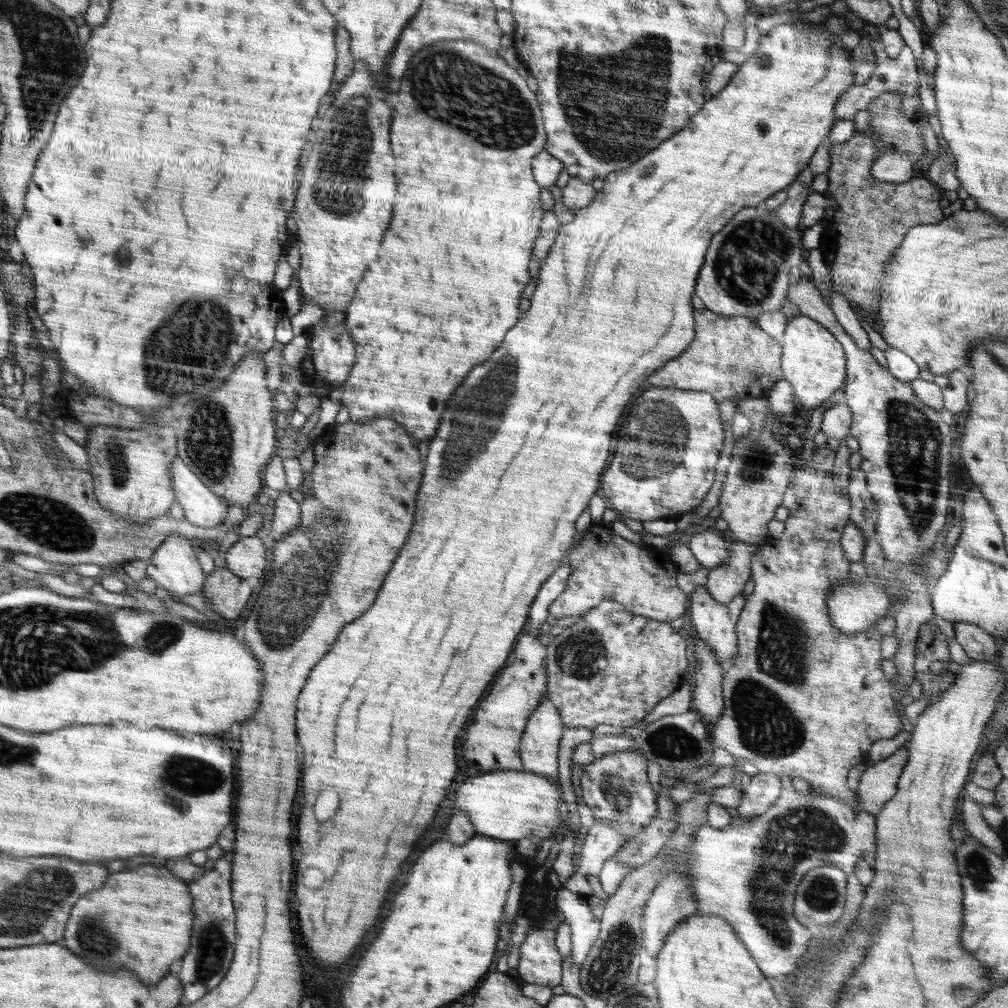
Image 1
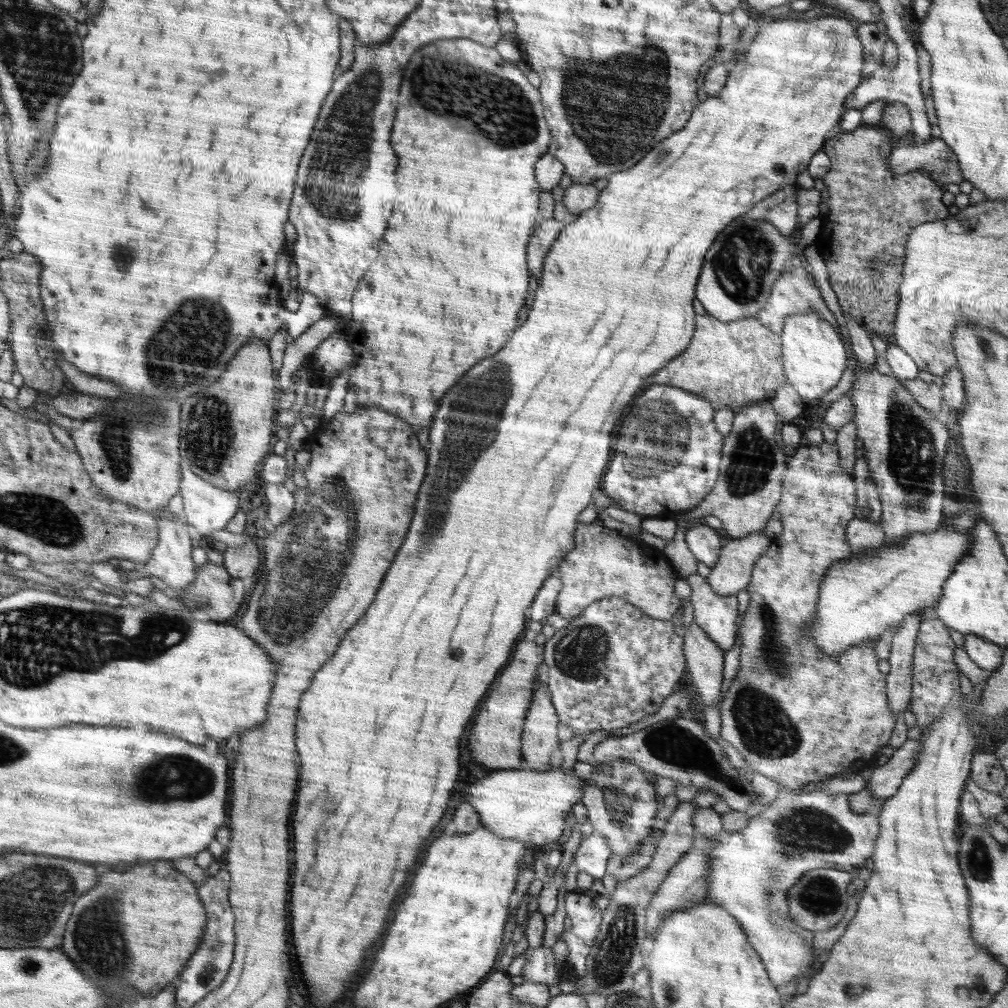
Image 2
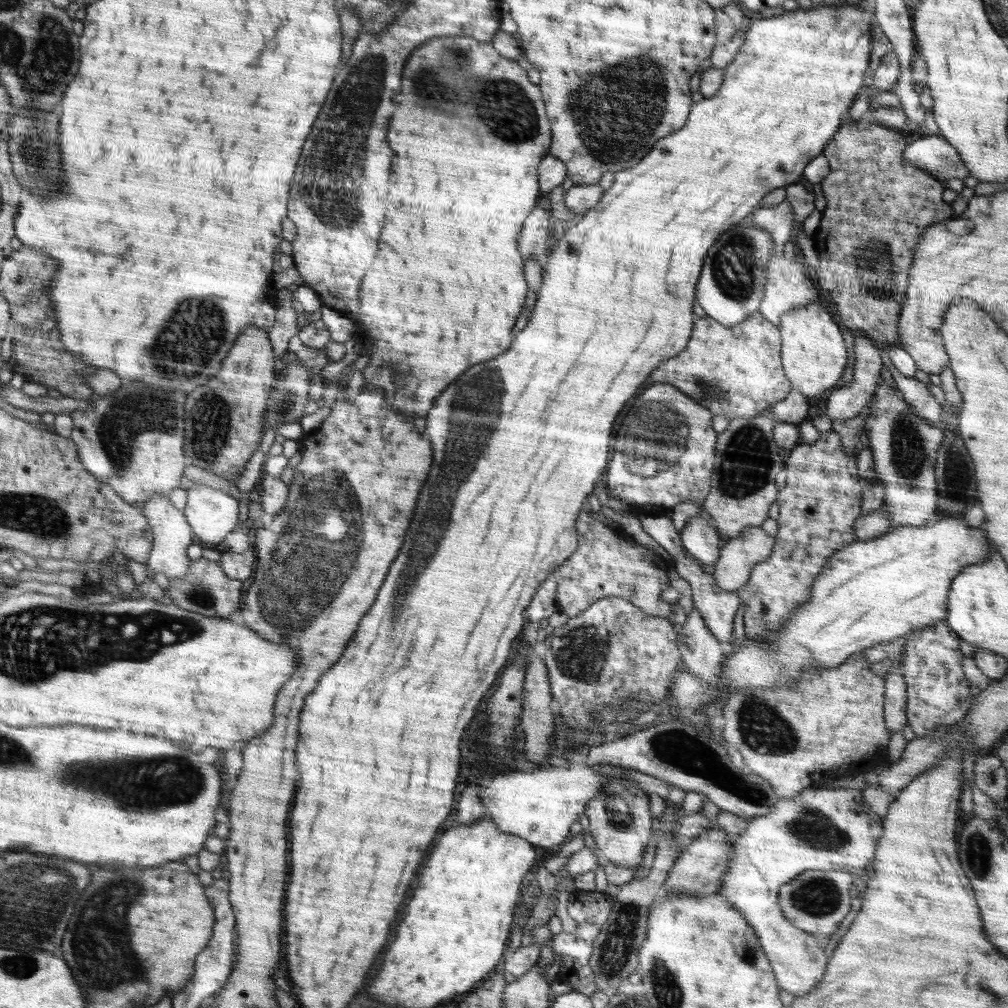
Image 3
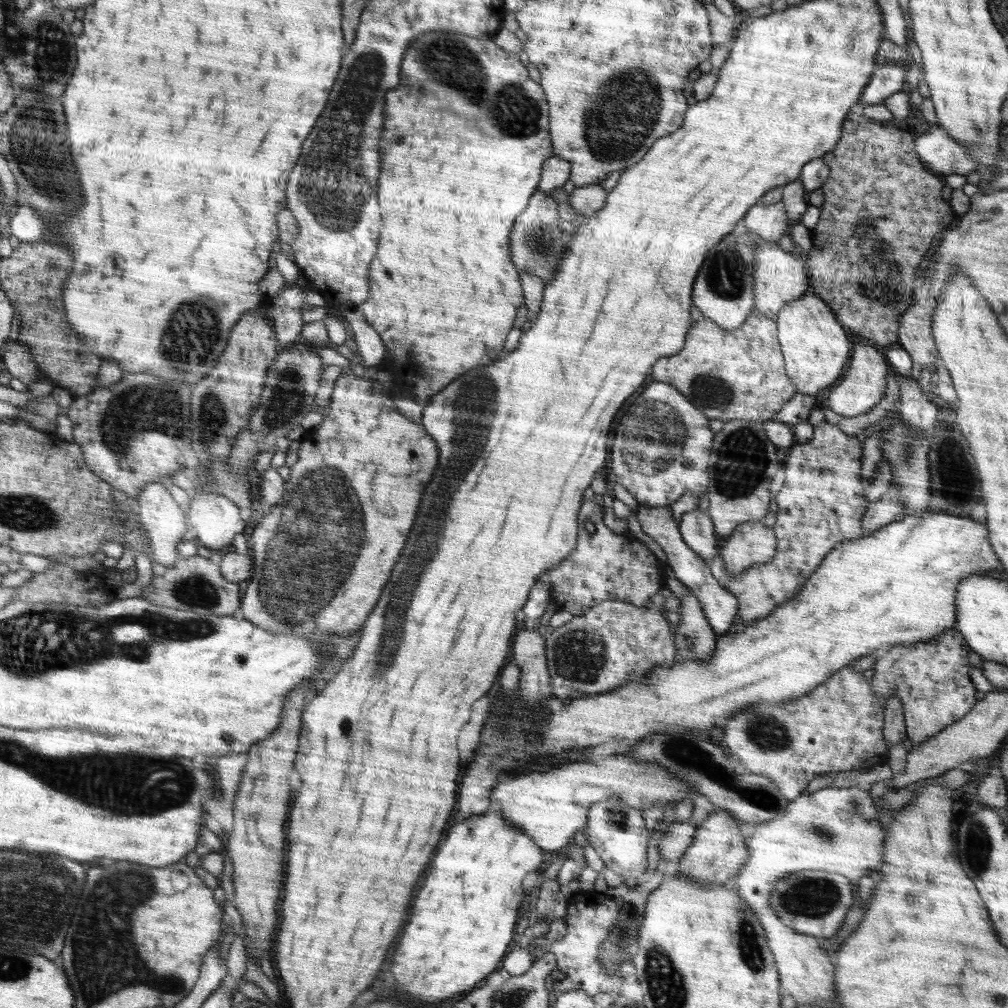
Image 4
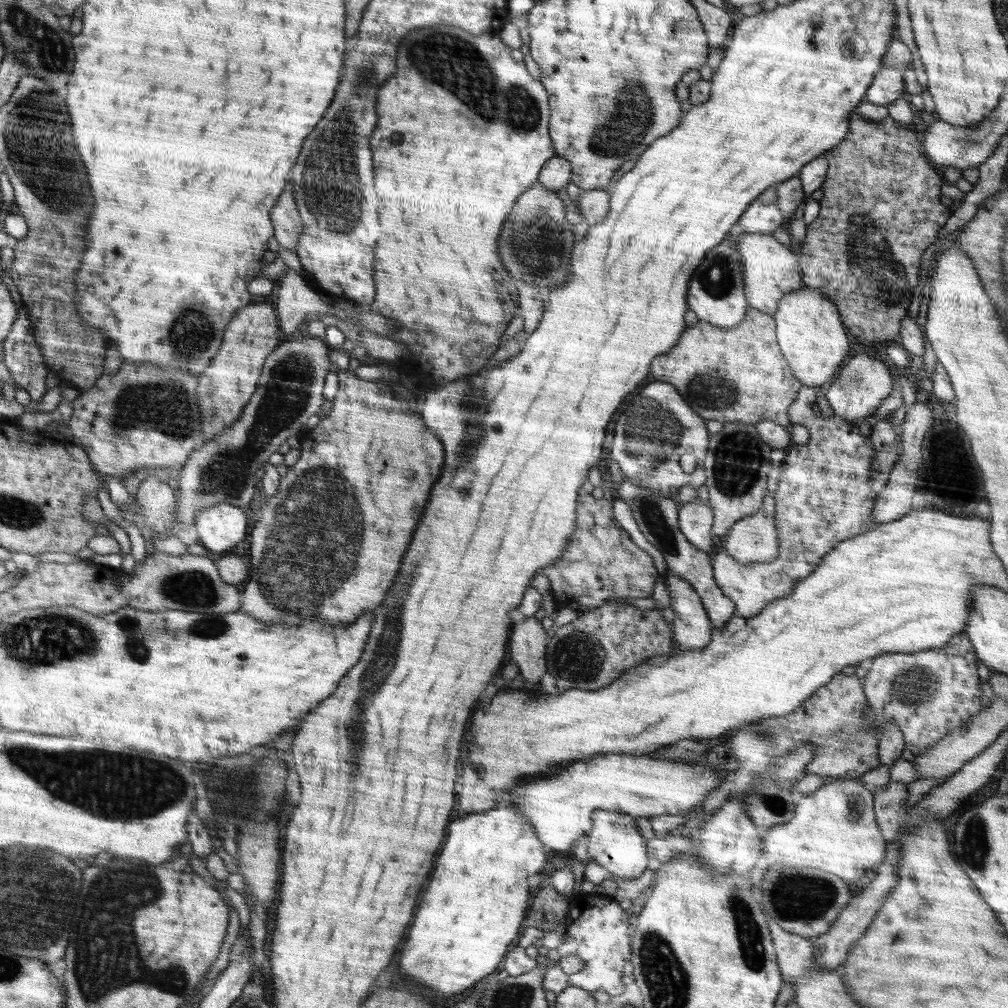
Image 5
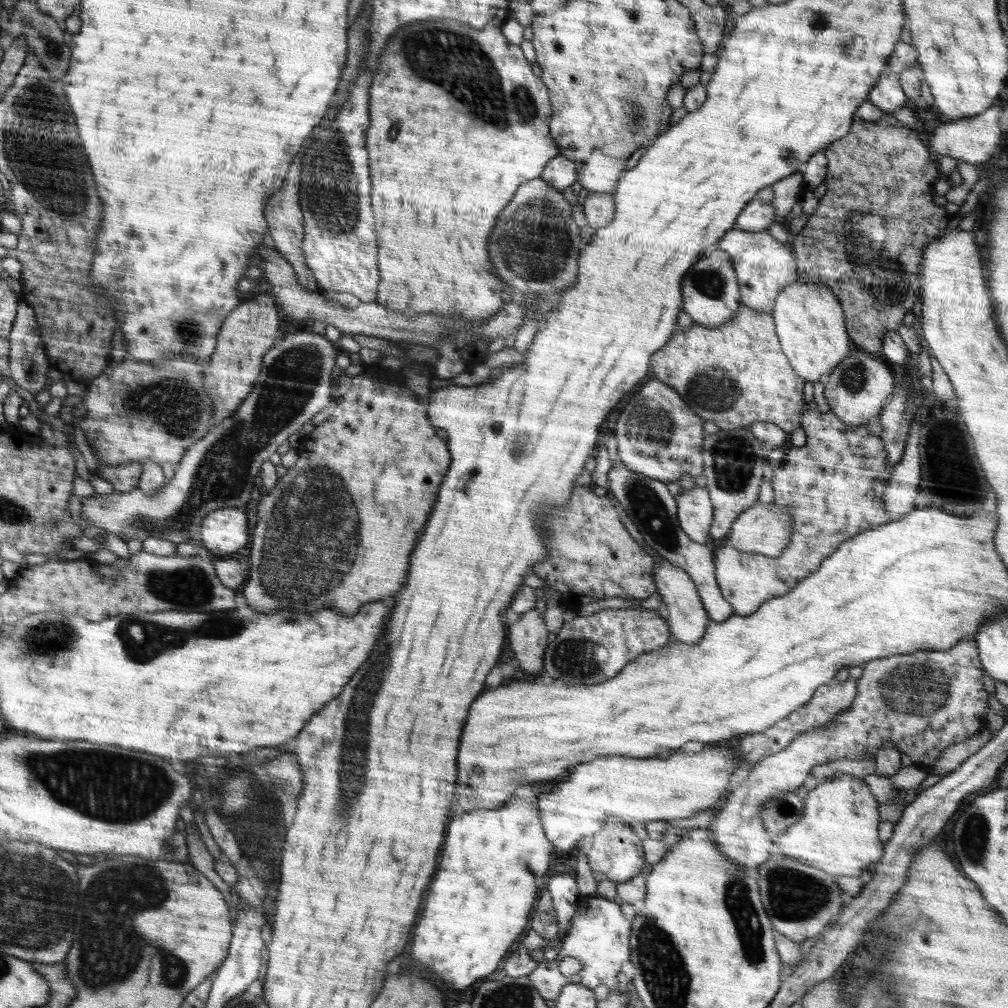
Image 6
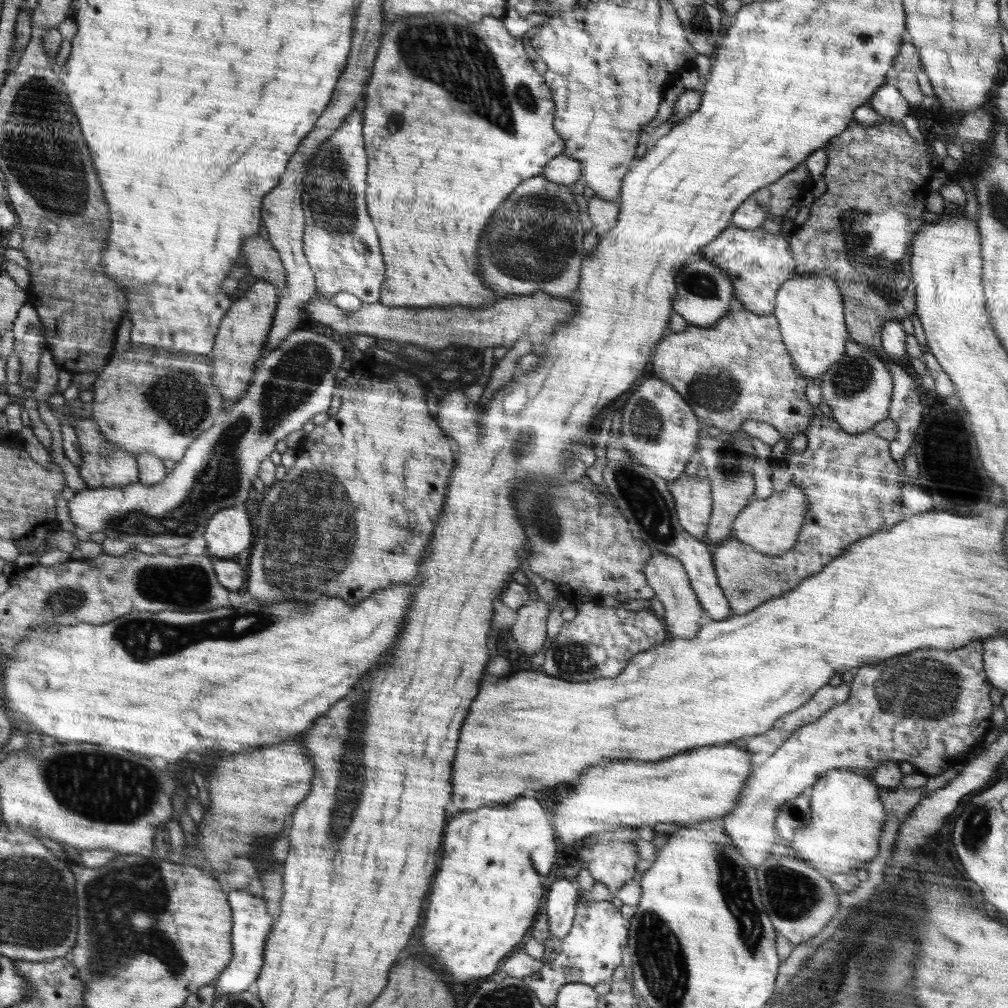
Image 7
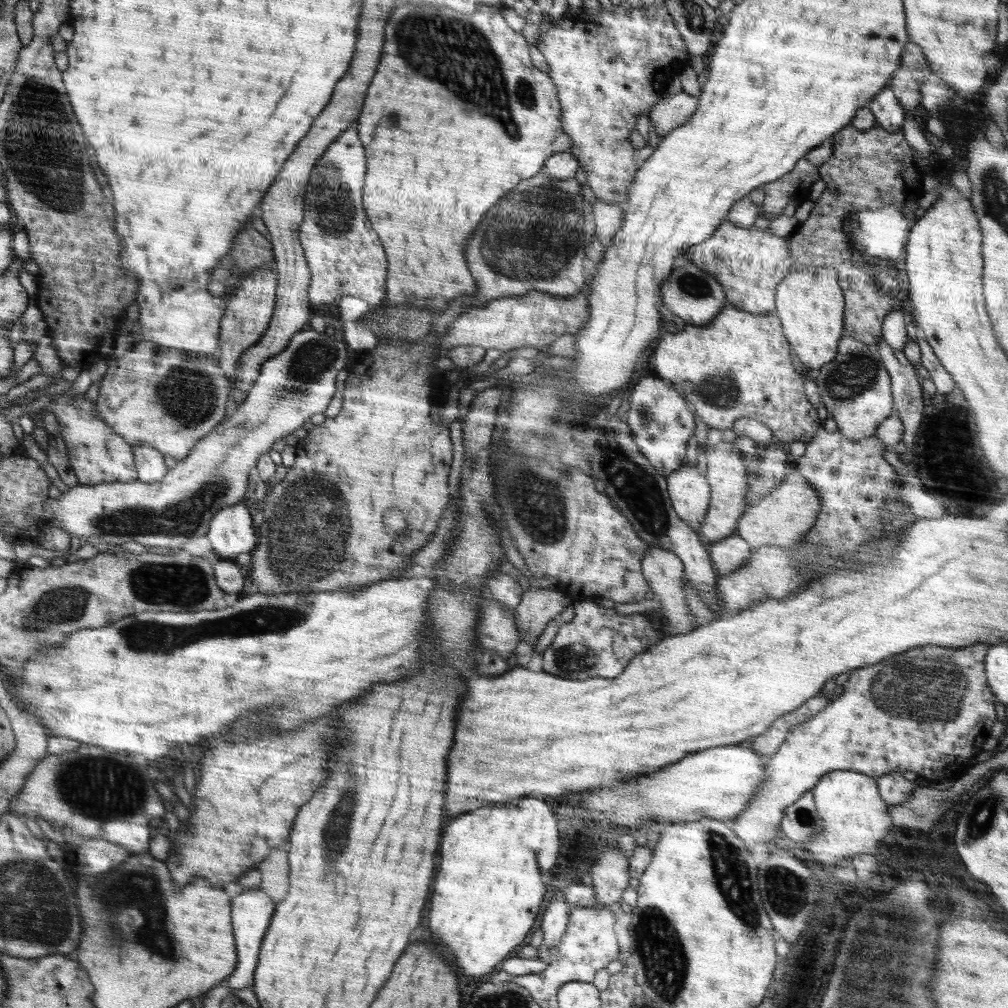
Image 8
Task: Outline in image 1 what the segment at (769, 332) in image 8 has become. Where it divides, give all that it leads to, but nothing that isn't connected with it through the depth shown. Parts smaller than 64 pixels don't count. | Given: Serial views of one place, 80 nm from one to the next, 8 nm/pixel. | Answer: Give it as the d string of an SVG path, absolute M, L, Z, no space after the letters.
M711 310L694 312L694 341L674 360L646 378L644 390L650 386L703 391L720 403L724 398L768 396L776 383L783 380L780 341L766 334L755 320L738 316L719 316Z

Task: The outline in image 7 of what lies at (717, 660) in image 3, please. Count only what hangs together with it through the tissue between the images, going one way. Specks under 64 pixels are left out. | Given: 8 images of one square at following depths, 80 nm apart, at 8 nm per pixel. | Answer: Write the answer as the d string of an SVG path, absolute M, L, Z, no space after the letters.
M652 553L652 556L646 561L643 568L646 575L648 586L655 592L656 598L664 606L664 623L671 638L682 637L690 638L696 636L704 624L702 614L704 609L698 600L697 594L692 590L688 573L683 564L674 557L664 553Z

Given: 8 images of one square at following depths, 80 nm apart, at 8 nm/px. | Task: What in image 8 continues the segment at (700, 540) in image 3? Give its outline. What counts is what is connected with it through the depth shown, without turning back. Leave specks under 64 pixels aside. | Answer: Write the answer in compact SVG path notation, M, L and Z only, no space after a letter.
M686 464L666 477L667 491L676 514L696 532L706 516L711 489L698 469Z

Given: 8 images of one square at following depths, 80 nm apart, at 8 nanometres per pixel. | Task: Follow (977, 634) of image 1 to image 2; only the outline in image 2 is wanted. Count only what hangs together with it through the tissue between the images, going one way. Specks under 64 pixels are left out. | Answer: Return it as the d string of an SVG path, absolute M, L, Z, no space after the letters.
M963 635L966 652L970 660L990 674L997 670L1003 661L1003 649L985 638L976 635Z

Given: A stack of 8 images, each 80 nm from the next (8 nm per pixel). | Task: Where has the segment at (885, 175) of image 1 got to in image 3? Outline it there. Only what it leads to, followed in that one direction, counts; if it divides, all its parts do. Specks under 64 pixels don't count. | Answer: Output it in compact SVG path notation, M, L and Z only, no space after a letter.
M924 134L913 141L903 150L903 161L912 163L943 183L950 178L963 180L970 175L958 151L941 134Z

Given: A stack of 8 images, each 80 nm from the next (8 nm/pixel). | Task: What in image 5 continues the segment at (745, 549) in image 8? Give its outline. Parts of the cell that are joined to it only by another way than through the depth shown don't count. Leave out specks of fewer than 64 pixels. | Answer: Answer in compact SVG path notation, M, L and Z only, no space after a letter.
M803 386L796 400L790 404L788 418L792 424L800 424L809 430L809 441L804 445L794 445L792 452L785 454L782 478L778 482L775 495L775 523L779 534L778 556L771 561L736 562L727 550L716 549L711 563L716 584L735 604L735 614L742 617L757 615L769 602L789 595L803 578L814 572L822 560L839 542L867 533L876 524L873 521L873 508L877 495L868 486L869 468L874 449L871 438L862 435L856 426L848 424L841 417L823 417L812 407L817 404L816 389Z

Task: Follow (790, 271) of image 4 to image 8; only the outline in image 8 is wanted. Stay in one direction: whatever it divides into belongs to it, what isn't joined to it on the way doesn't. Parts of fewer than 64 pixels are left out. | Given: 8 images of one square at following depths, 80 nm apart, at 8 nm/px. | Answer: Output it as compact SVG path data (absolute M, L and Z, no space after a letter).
M727 220L706 242L692 245L684 256L717 279L724 289L725 300L752 314L775 311L778 283L794 265L788 238L774 236L769 230L756 227L742 228Z

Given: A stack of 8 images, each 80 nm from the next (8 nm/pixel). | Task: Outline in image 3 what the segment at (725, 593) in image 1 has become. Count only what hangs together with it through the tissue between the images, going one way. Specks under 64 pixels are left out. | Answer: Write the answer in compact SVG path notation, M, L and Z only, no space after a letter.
M748 527L737 537L729 538L714 564L715 584L722 590L736 592L746 584L754 566L770 556L774 543L775 537L761 527Z

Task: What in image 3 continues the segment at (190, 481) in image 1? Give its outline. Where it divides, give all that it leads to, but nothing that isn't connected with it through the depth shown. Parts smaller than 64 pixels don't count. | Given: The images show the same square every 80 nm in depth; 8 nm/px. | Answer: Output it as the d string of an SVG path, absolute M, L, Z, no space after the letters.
M192 482L183 513L204 544L216 545L238 528L238 501L226 492Z

